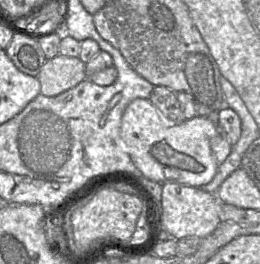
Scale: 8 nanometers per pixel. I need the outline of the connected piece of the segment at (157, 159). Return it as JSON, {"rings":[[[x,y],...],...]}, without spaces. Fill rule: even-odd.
{"rings":[[[137,98],[123,113],[120,136],[143,177],[161,184],[176,182],[200,188],[217,173],[218,164],[211,149],[211,139],[219,131],[215,121],[198,115],[182,123],[170,123],[149,99]]]}

